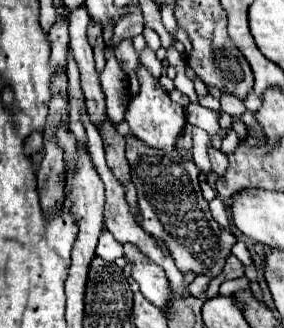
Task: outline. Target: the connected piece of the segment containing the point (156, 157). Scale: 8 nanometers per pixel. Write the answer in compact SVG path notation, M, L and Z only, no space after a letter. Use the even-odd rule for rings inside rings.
M133 134L127 136L127 160L131 166L133 184L137 188L143 230L167 244L181 272L191 270L211 278L219 276L225 258L231 254L235 236L213 220L207 200L201 196L201 186L197 180L201 170L195 166L195 162L181 158L177 150L167 154L157 148L149 148Z

